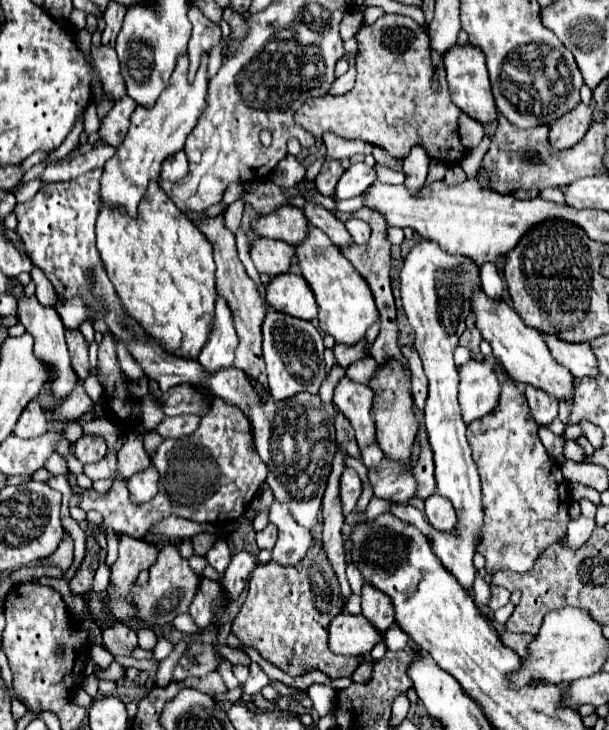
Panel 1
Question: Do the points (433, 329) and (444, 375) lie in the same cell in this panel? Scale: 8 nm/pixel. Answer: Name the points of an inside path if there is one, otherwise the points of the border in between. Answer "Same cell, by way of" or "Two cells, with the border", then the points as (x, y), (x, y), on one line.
Same cell, by way of (437, 352)

